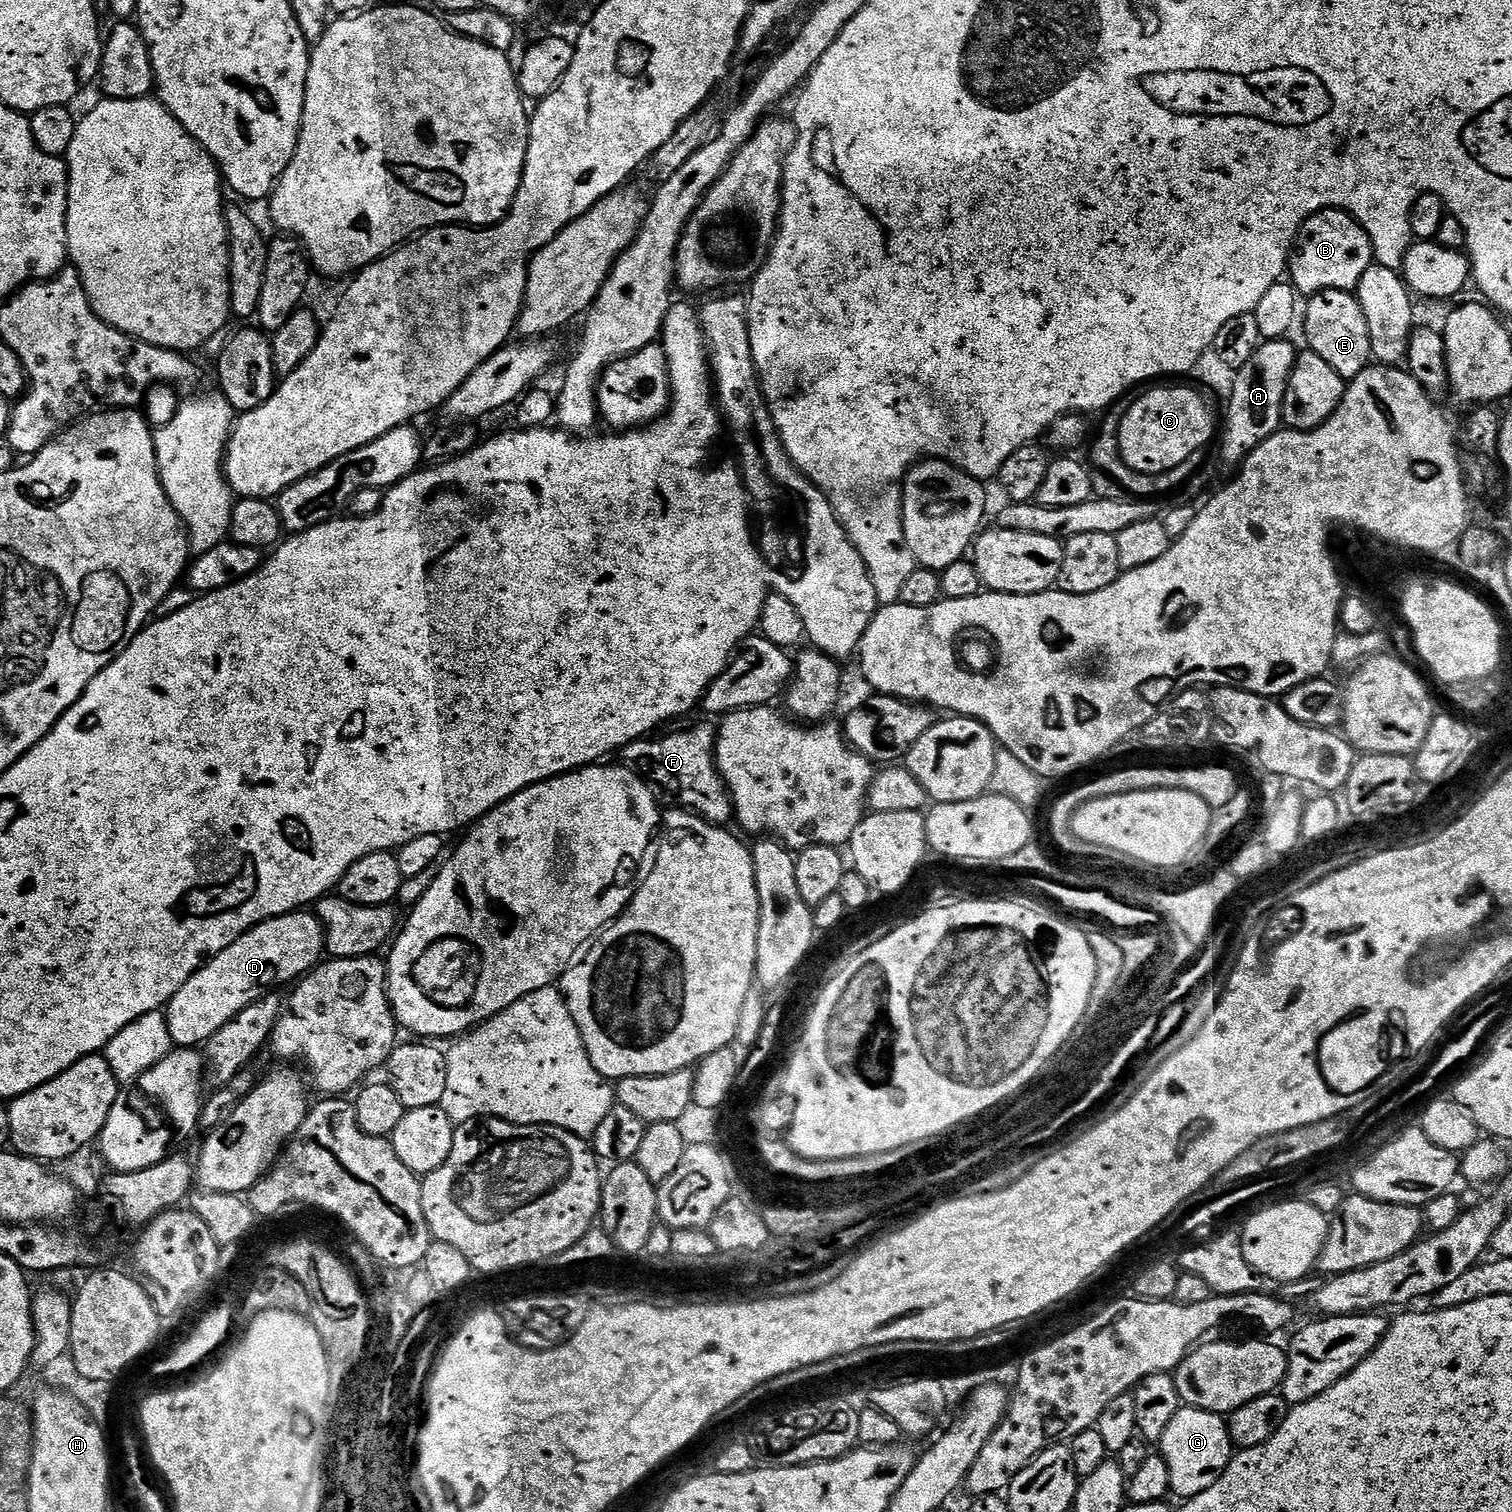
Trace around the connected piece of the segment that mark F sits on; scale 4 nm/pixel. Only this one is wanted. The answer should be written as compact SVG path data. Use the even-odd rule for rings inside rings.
M715 723L696 724L693 728L684 728L681 732L668 732L665 736L635 740L622 750L623 763L633 772L643 776L649 788L657 793L665 792L676 796L681 809L687 810L709 824L727 825L733 819L732 798L728 795L719 772L716 770L716 734Z

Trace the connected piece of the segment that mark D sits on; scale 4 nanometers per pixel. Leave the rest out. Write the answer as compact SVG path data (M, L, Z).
M311 911L288 912L285 916L275 916L273 920L256 925L236 939L226 950L212 957L203 968L198 969L182 986L182 990L178 990L178 994L174 994L174 998L168 1001L166 1017L173 1045L177 1048L196 1048L203 1045L214 1033L222 1030L222 1026L226 1026L230 1018L246 1010L250 1002L276 990L279 984L291 985L307 976L317 964L321 963L325 952L324 927Z

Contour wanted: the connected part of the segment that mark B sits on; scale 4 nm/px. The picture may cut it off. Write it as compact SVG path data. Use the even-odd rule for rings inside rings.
M1324 208L1308 217L1300 227L1286 272L1292 287L1301 297L1307 298L1326 290L1352 292L1373 262L1372 243L1359 222L1349 212Z

